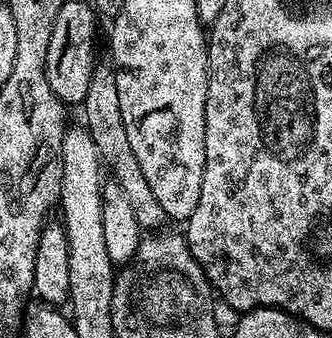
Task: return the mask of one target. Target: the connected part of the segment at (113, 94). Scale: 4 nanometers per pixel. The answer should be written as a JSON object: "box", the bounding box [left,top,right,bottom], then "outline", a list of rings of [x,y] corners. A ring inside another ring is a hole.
{"box":[81,64,165,231],"outline":[[[96,64],[93,75],[89,79],[89,87],[85,91],[85,99],[81,106],[85,120],[85,128],[91,133],[93,143],[104,162],[111,163],[113,179],[125,191],[129,204],[133,207],[133,215],[137,215],[140,230],[155,231],[165,221],[161,203],[157,203],[157,195],[153,195],[153,187],[149,187],[145,175],[141,171],[141,163],[137,163],[137,155],[133,155],[133,147],[129,147],[129,135],[125,135],[125,119],[121,119],[121,98],[117,92],[117,75],[110,64]]]}

